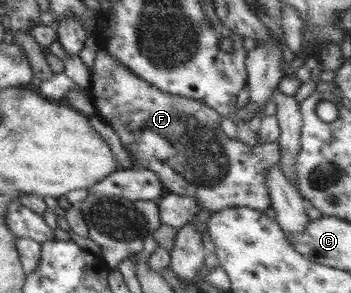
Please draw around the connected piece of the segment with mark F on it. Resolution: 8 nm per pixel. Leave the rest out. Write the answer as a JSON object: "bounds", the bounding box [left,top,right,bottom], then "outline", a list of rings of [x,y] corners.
{"bounds":[88,48,280,214],"outline":[[[105,48],[97,51],[94,65],[92,65],[91,88],[89,89],[88,95],[91,97],[94,108],[96,108],[96,115],[105,120],[104,122],[116,132],[116,135],[120,138],[120,142],[130,151],[130,154],[133,156],[133,168],[153,170],[159,176],[160,182],[168,188],[170,193],[194,198],[198,201],[198,205],[202,209],[212,211],[212,214],[233,207],[247,207],[260,211],[265,211],[270,207],[270,194],[268,194],[265,180],[267,179],[269,168],[273,164],[277,164],[280,160],[280,143],[272,142],[250,146],[244,144],[239,139],[228,138],[221,128],[222,116],[214,111],[212,107],[204,105],[204,103],[194,99],[160,91],[156,86],[146,83],[142,78],[132,73],[130,68],[120,65],[113,56],[110,56],[105,51]]]}

